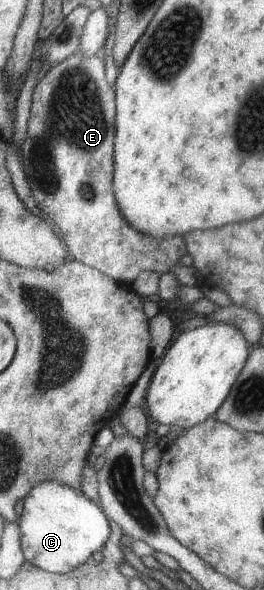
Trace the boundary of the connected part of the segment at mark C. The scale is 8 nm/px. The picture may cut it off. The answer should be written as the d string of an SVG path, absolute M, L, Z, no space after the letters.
M59 481L35 485L25 495L19 526L26 561L55 574L69 572L85 563L95 551L101 550L111 534L110 520L105 512L83 492Z

